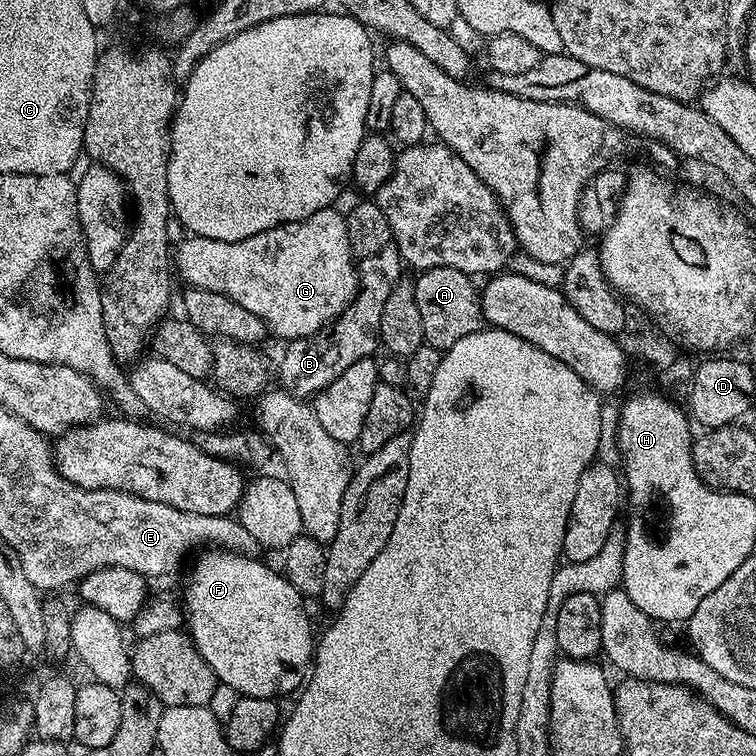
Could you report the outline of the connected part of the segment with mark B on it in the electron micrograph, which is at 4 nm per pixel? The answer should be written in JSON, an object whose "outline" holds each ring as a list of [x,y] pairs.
{"outline":[[[395,246],[378,250],[369,256],[359,257],[358,288],[342,314],[335,320],[324,325],[312,336],[301,336],[299,340],[287,341],[284,357],[278,360],[278,384],[294,396],[314,398],[338,374],[343,374],[354,362],[373,355],[372,351],[380,344],[380,323],[382,310],[386,307],[386,298],[394,290],[394,286],[402,278],[400,271],[405,271],[406,265],[400,258],[400,251]]]}

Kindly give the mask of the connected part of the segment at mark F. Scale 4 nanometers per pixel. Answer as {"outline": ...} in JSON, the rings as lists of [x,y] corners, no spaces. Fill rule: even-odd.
{"outline":[[[208,550],[204,557],[196,564],[192,577],[188,580],[188,589],[184,592],[184,608],[188,611],[188,625],[186,631],[191,636],[194,646],[206,658],[206,662],[214,670],[217,681],[226,686],[234,686],[234,690],[240,696],[257,696],[258,698],[280,698],[283,692],[295,693],[305,683],[310,672],[310,665],[314,660],[314,632],[312,636],[312,624],[308,621],[308,612],[304,609],[305,601],[296,588],[290,583],[288,577],[267,568],[263,559],[250,556],[238,556],[235,552],[223,550]]]}

